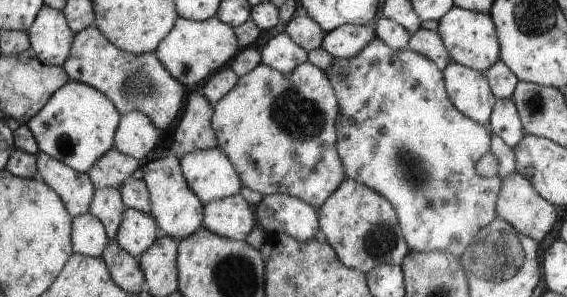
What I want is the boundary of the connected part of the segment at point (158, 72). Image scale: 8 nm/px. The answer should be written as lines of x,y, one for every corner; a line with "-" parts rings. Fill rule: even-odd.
92,26
76,34
71,46
71,56
62,67
67,71
70,80
103,91
115,103
120,114
128,111
143,112
162,130
170,126
174,118
176,124
179,124
184,109
186,87
170,74
155,52
135,55
120,50
108,40
99,27

